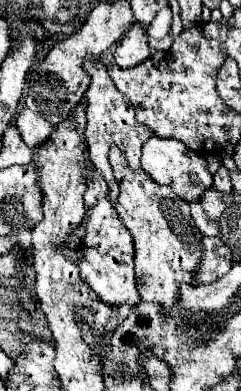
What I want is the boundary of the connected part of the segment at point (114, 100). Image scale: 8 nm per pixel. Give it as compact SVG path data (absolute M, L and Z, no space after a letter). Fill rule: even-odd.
M92 61L86 65L86 71L92 75L92 83L86 91L86 101L88 101L88 109L86 109L86 117L88 117L88 125L86 125L86 141L88 141L88 147L90 147L90 159L94 163L94 167L104 175L106 183L110 185L110 193L108 193L108 199L110 203L114 205L114 197L116 197L116 181L114 181L114 173L110 169L110 161L108 161L108 151L110 151L110 145L118 145L118 149L122 149L122 155L126 157L128 165L132 169L138 169L142 171L140 167L140 155L142 155L142 145L154 135L154 131L148 127L148 125L142 125L134 119L134 109L132 105L126 103L126 97L114 87L112 79L108 77L106 73L106 65L100 63L100 61Z

